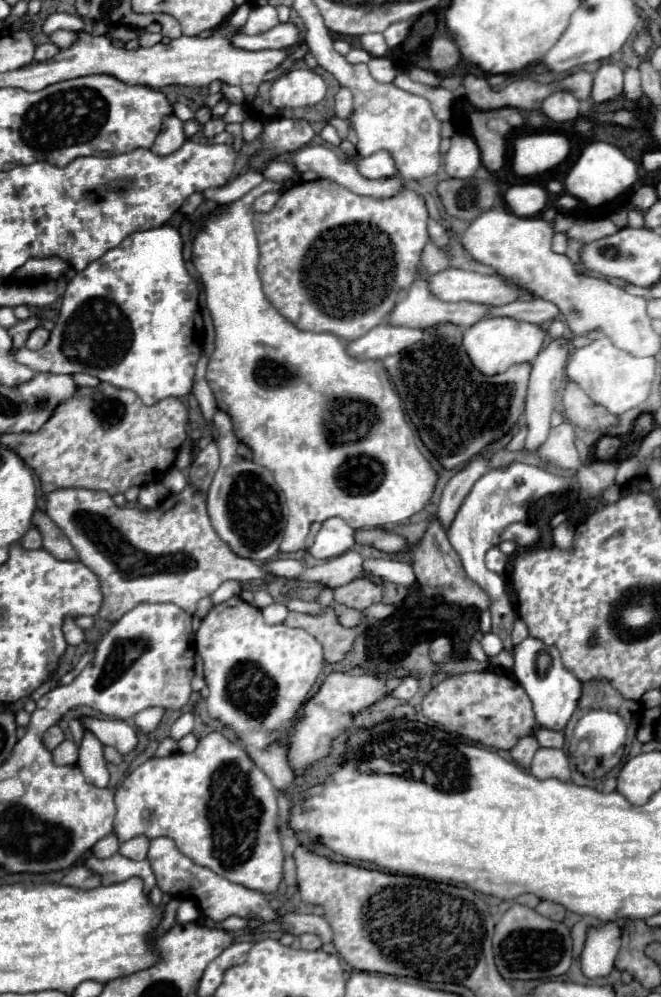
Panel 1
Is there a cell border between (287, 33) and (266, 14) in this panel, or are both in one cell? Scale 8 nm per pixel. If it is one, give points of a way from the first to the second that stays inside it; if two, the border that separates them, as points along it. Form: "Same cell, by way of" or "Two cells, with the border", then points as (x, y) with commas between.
Two cells, with the border (233, 34), (259, 35), (260, 33), (270, 31), (270, 29), (279, 25), (279, 22)

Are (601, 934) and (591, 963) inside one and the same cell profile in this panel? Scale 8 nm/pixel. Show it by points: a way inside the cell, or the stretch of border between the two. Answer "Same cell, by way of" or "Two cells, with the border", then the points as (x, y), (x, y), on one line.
Same cell, by way of (593, 949)

